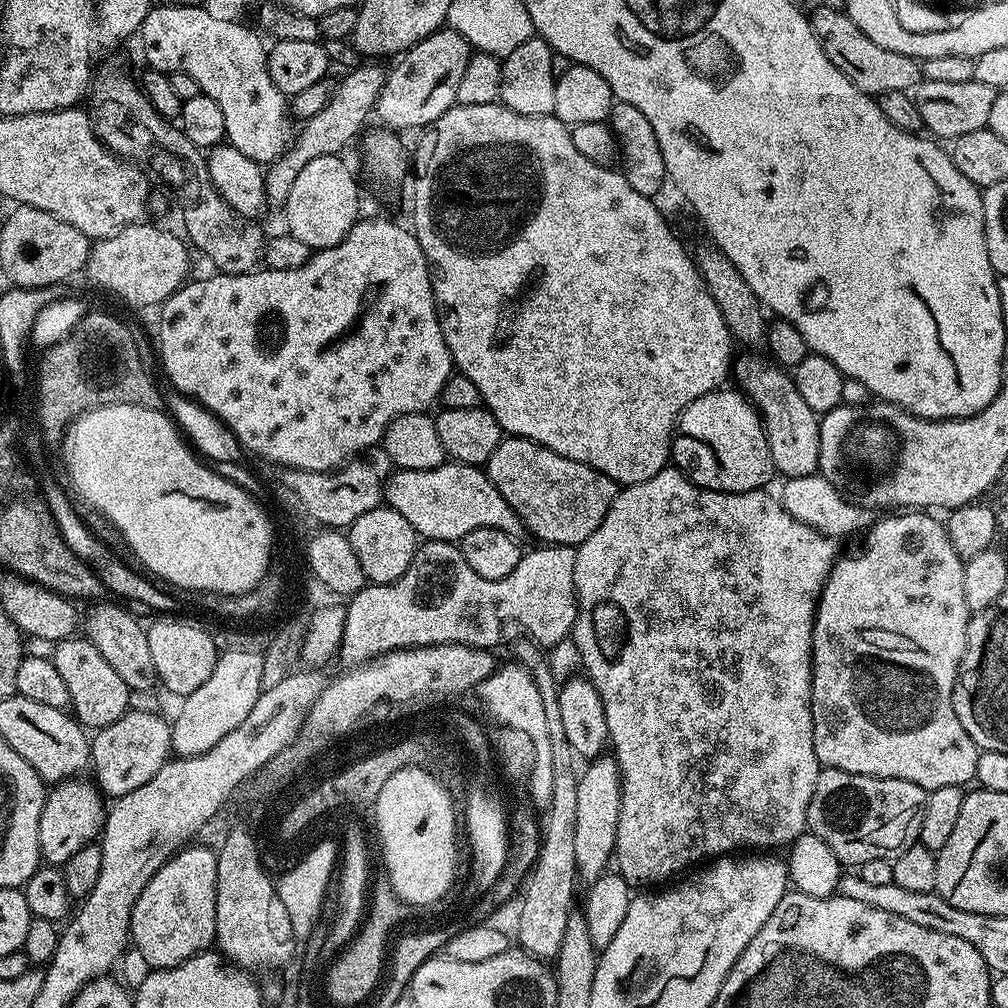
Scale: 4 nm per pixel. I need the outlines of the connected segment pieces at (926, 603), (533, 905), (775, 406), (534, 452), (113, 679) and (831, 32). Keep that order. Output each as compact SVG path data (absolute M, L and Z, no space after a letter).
M904 510L899 514L888 514L885 520L877 519L867 529L864 549L853 556L837 559L824 589L820 591L820 603L816 606L816 617L812 627L812 729L814 730L814 754L820 765L826 768L846 770L850 774L898 778L914 782L930 793L942 786L968 786L976 778L976 767L981 749L962 730L958 714L954 714L954 682L966 650L966 634L970 613L966 602L964 560L954 550L948 537L948 529L935 520L935 515L924 510Z
M560 723L560 728L556 728L556 732L552 732L552 728L546 728L546 732L550 740L551 764L554 770L554 794L546 812L548 820L544 822L538 861L525 885L522 910L518 916L519 947L528 955L544 962L559 956L562 937L573 911L574 890L576 884L578 885L574 832L577 829L577 782L580 780L579 767L575 767L578 757L566 737L563 723Z
M744 354L735 361L734 380L738 385L739 391L747 396L752 407L760 414L760 419L764 422L764 433L770 446L772 455L772 466L777 473L781 472L784 478L802 478L803 476L817 475L820 463L818 462L818 442L820 441L820 416L810 406L806 406L806 401L802 399L802 394L798 394L798 386L795 379L781 365L771 359L763 358L759 360L759 355Z
M508 436L501 439L498 450L490 454L486 465L486 471L490 482L502 494L502 498L520 516L525 529L537 536L537 541L548 546L579 546L598 526L602 526L602 518L606 518L606 510L614 502L618 491L618 485L606 474L586 466L582 462L574 462L570 458L562 458L554 450L550 450L541 444L535 444L532 440L523 440L521 436Z
M88 638L80 639L59 641L53 647L50 659L70 694L70 708L76 719L85 729L99 730L118 722L125 712L129 711L130 689L126 682L122 682L118 670L114 670L114 666L110 666L106 658L102 658L102 654L92 645L92 641Z
M816 8L810 12L812 32L820 39L830 62L870 97L878 98L887 92L908 92L915 89L922 79L922 68L917 57L898 54L878 46L843 11L834 8Z

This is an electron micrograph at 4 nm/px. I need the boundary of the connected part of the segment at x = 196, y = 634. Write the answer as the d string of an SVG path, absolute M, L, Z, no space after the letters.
M156 620L146 628L150 642L150 659L154 662L156 679L165 684L177 698L190 695L210 674L214 674L218 653L212 641L209 629L199 628L196 624L187 624L184 620Z

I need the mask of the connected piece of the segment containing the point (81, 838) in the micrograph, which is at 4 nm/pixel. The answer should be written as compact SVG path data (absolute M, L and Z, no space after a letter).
M73 778L55 785L47 793L42 818L36 820L36 847L40 860L48 866L63 866L74 854L78 854L78 850L93 843L103 833L105 815L106 800L95 783L88 781L87 784L84 778Z

